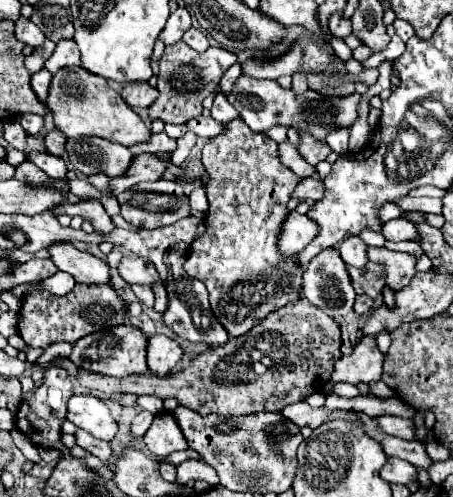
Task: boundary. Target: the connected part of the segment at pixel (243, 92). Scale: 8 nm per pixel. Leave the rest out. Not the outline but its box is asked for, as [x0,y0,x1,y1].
[229,76,361,138]

